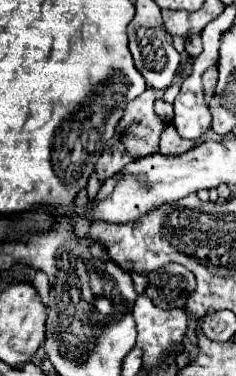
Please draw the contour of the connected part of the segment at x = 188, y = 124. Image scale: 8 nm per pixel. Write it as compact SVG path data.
M194 67L192 75L184 79L180 93L174 99L174 127L184 139L200 139L212 121L200 77L202 73Z

